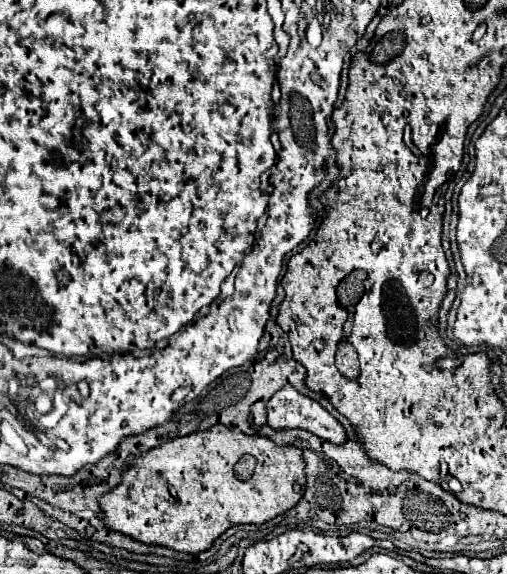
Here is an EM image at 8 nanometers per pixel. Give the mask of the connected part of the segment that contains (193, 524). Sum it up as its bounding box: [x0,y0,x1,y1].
[98,425,304,553]

